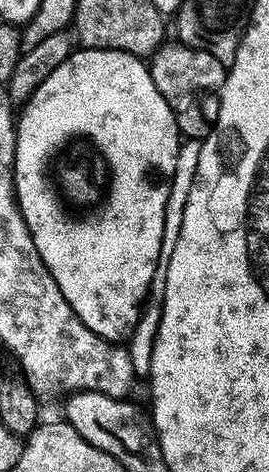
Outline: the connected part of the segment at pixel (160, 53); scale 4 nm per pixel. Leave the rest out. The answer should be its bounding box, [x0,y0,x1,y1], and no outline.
[148,40,226,140]

